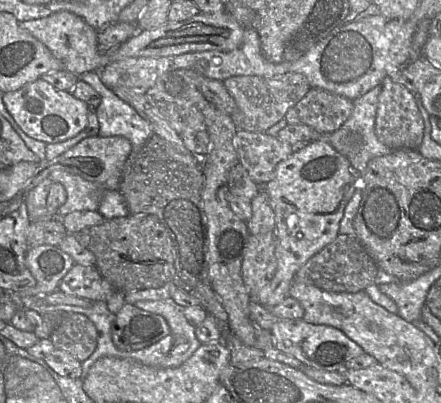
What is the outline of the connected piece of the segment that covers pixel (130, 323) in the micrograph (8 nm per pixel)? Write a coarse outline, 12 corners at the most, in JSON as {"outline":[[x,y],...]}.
{"outline":[[125,303],[111,339],[122,351],[169,334],[158,314]]}

